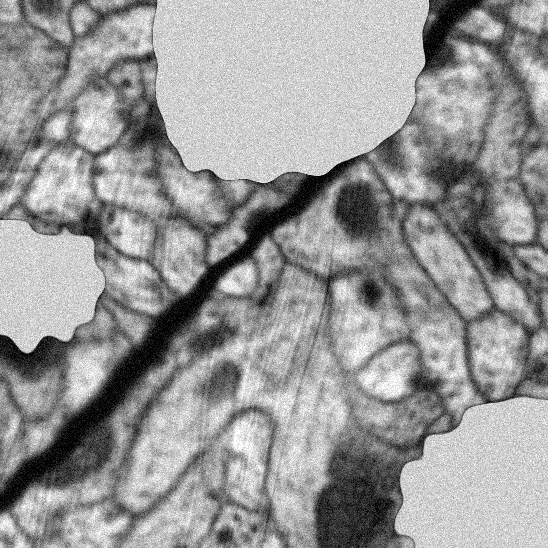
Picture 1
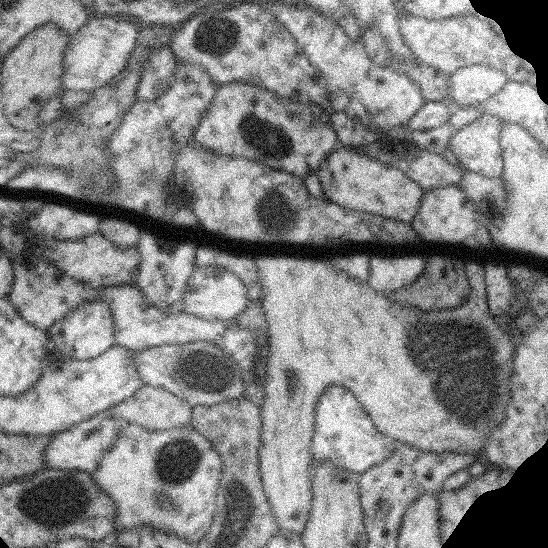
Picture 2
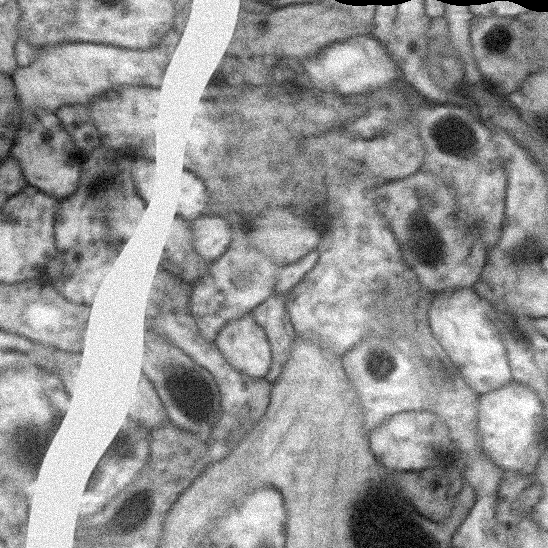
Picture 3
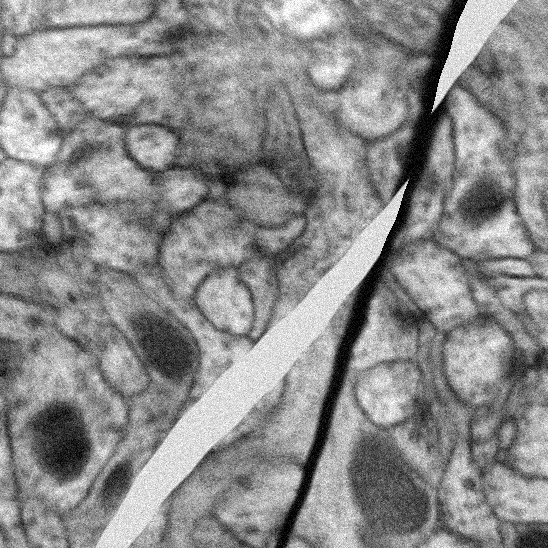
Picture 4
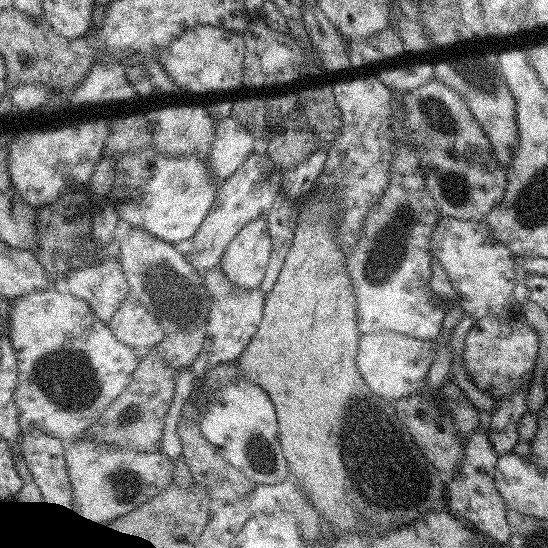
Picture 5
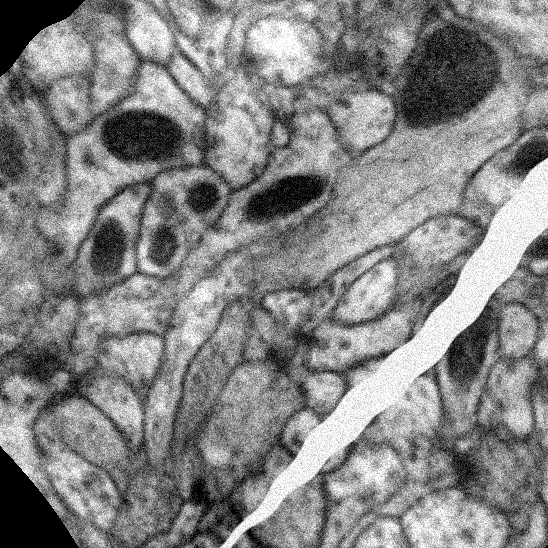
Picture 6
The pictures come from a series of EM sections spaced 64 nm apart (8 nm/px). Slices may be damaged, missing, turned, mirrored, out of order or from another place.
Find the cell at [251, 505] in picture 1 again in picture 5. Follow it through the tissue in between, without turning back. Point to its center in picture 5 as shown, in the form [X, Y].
[242, 428]

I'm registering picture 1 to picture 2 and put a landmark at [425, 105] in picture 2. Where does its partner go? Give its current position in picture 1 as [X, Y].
[535, 245]

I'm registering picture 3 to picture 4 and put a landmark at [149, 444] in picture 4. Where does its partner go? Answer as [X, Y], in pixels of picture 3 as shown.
[172, 479]

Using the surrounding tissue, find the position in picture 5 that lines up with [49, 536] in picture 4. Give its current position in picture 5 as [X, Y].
[46, 454]

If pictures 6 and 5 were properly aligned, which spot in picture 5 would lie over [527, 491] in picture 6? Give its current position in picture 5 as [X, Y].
[33, 242]

